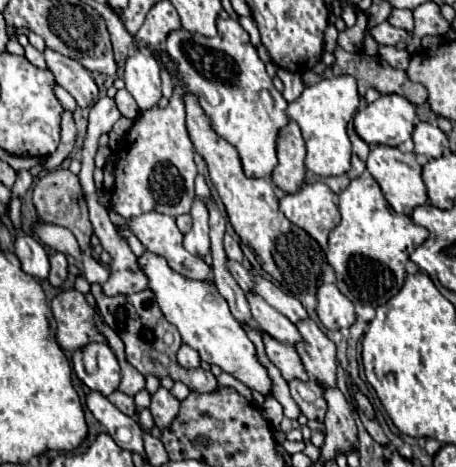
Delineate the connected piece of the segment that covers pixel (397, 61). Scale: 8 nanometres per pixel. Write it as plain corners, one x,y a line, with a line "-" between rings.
380,46
380,56
392,68
400,68
400,70
406,70
408,68
408,62
410,62
410,54
406,50
398,50
394,46

